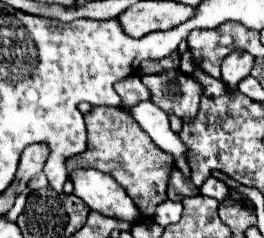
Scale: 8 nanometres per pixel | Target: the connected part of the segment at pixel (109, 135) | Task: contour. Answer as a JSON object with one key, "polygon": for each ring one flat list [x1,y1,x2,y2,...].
{"polygon":[[96,106,84,118,88,128,88,148,82,156,74,156,74,160,68,160,68,172,76,168,94,168,110,174,126,190,140,214,144,218,152,218,154,208,168,198,166,188,170,180,170,170,174,168,174,158,162,152,136,124,136,120,124,110,120,112,120,108]]}

